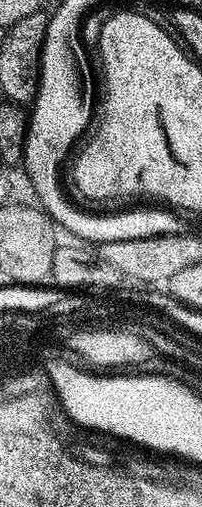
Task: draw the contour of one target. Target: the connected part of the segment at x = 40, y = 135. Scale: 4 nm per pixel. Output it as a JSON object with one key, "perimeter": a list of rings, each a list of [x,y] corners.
{"perimeter":[[[48,30],[48,34],[46,35],[46,41],[44,42],[44,46],[42,47],[42,75],[38,81],[38,97],[34,99],[32,105],[32,111],[34,111],[34,113],[31,111],[28,116],[28,127],[26,130],[26,159],[24,161],[24,169],[26,168],[26,176],[28,179],[30,179],[30,184],[32,187],[34,187],[35,194],[38,195],[39,201],[37,200],[37,203],[40,205],[42,211],[47,212],[47,214],[49,214],[50,219],[54,221],[55,225],[57,225],[59,229],[65,230],[65,228],[67,228],[67,230],[70,231],[72,235],[79,236],[79,238],[82,240],[91,240],[91,245],[94,246],[103,244],[104,242],[120,242],[121,240],[131,240],[132,238],[152,238],[153,236],[179,235],[179,233],[183,231],[182,220],[178,216],[173,216],[173,214],[178,214],[175,214],[173,211],[167,210],[165,207],[154,206],[158,208],[130,208],[127,210],[127,212],[106,212],[103,214],[103,216],[97,216],[97,214],[94,212],[85,212],[84,209],[77,208],[77,206],[74,205],[73,202],[70,201],[64,193],[62,193],[62,163],[65,162],[66,155],[68,155],[67,160],[68,157],[71,155],[70,147],[72,147],[74,143],[76,143],[75,145],[79,143],[78,135],[80,135],[82,131],[84,131],[83,133],[85,133],[87,129],[91,127],[92,124],[92,117],[86,113],[86,108],[84,108],[84,106],[96,106],[96,104],[82,104],[82,102],[80,102],[80,98],[78,98],[78,84],[58,84],[58,68],[56,68],[56,46],[52,46],[52,30]]]}

